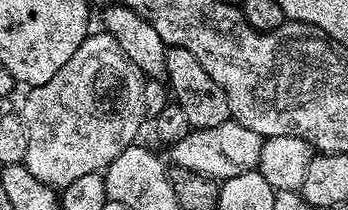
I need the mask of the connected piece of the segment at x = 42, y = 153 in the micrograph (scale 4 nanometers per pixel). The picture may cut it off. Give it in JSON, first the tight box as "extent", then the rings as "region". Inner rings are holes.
{"extent":[21,31,145,191],"region":[[[105,31],[92,32],[81,43],[81,47],[77,47],[77,51],[73,51],[73,59],[69,59],[69,63],[65,63],[65,67],[61,67],[61,71],[57,71],[57,75],[53,75],[53,79],[49,79],[49,83],[44,85],[32,85],[26,90],[27,98],[24,99],[23,105],[21,101],[21,116],[25,123],[25,131],[29,135],[29,148],[25,150],[25,159],[23,164],[27,166],[27,170],[37,179],[41,179],[41,183],[51,186],[56,191],[62,191],[69,183],[73,183],[73,179],[81,179],[81,175],[89,175],[106,170],[109,163],[113,163],[113,159],[117,159],[117,155],[121,155],[121,151],[125,151],[130,145],[136,144],[139,128],[145,122],[145,114],[143,112],[143,83],[144,76],[142,71],[136,67],[131,60],[125,55],[125,51],[121,51],[121,47],[117,47],[117,39],[113,39],[113,35],[109,35]]]}

